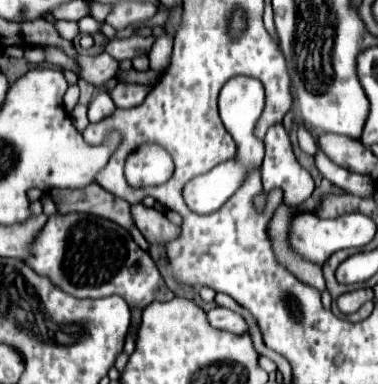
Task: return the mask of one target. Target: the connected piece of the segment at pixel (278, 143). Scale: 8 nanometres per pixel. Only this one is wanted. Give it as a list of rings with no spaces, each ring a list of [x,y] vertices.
[[[273,125],[269,127],[267,135],[265,135],[265,159],[263,159],[263,165],[261,165],[261,173],[263,173],[263,191],[261,194],[254,198],[254,206],[258,211],[262,211],[267,194],[279,187],[283,189],[285,193],[285,203],[291,205],[291,207],[299,207],[303,201],[307,201],[315,189],[313,185],[313,177],[309,175],[307,169],[303,169],[299,165],[299,161],[295,159],[293,155],[293,149],[291,149],[291,141],[289,141],[289,135],[285,133],[283,125]]]

